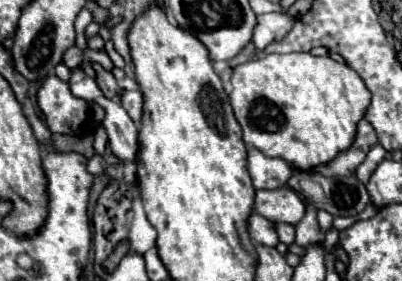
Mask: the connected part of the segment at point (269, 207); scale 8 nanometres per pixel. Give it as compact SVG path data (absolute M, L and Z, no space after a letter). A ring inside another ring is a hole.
M280 187L274 191L256 191L254 211L272 223L290 225L296 225L306 213L300 195L296 195L296 191L292 191L290 187Z

